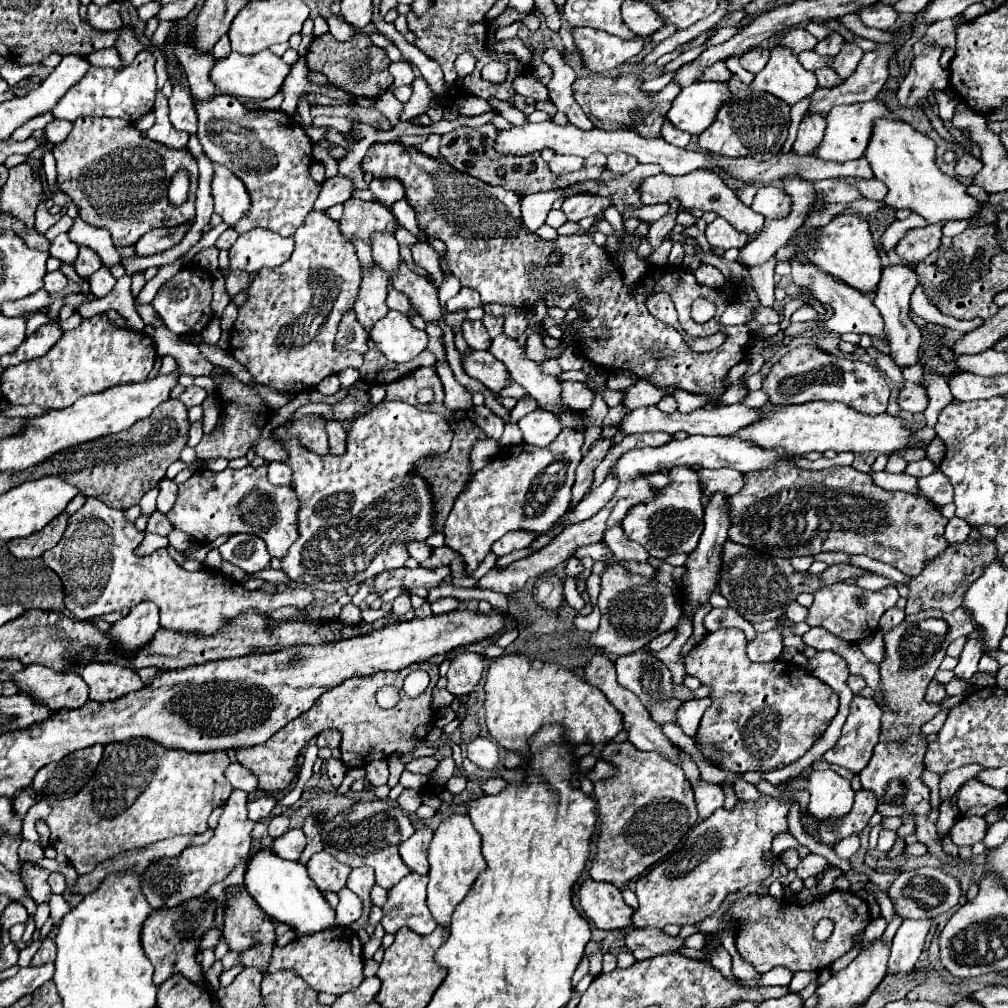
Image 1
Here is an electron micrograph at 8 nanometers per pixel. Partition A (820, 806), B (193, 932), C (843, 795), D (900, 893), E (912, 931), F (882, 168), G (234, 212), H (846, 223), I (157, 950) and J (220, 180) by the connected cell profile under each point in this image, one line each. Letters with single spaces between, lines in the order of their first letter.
A C
B I
D
E
F
G J
H

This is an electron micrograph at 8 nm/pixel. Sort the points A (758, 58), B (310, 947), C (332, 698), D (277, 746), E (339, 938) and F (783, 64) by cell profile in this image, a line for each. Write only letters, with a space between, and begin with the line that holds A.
A
B E
C D
F

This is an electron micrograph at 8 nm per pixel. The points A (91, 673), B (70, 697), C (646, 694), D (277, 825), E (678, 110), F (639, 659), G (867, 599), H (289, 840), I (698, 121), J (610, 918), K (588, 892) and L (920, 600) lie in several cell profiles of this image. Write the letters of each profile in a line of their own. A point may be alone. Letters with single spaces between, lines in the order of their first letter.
A
B
C F
D
E I
G
H
J K
L

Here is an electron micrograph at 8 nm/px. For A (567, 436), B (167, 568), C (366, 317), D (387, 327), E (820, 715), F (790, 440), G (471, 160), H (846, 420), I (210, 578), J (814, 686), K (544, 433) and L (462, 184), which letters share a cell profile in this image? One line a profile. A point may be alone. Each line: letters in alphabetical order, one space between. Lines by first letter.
A
B I
C
D
E J
F H
G
K
L

